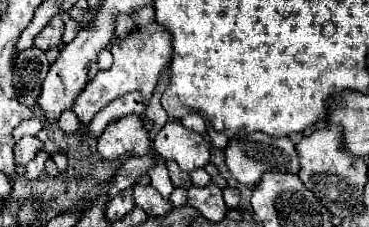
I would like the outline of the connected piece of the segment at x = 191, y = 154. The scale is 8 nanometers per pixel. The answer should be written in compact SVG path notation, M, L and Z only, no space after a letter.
M168 122L154 136L152 146L164 160L176 160L184 172L204 168L210 160L206 140L200 134L184 128L180 122Z

